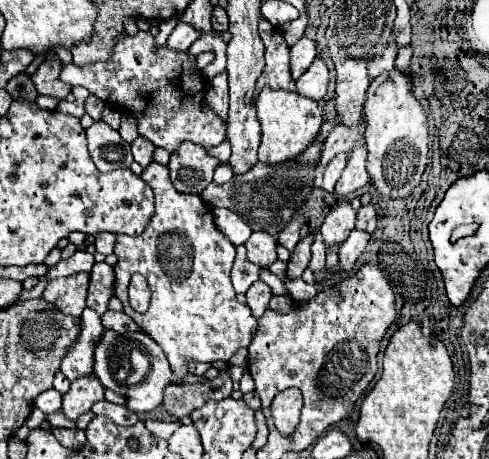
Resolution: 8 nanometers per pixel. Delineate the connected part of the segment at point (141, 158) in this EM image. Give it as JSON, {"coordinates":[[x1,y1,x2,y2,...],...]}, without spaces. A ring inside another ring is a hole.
{"coordinates":[[136,137,132,143,132,153,134,153,134,161,140,163,142,167,146,167,152,161,152,153,154,153,154,145,150,145,150,141,146,141,146,137]]}

